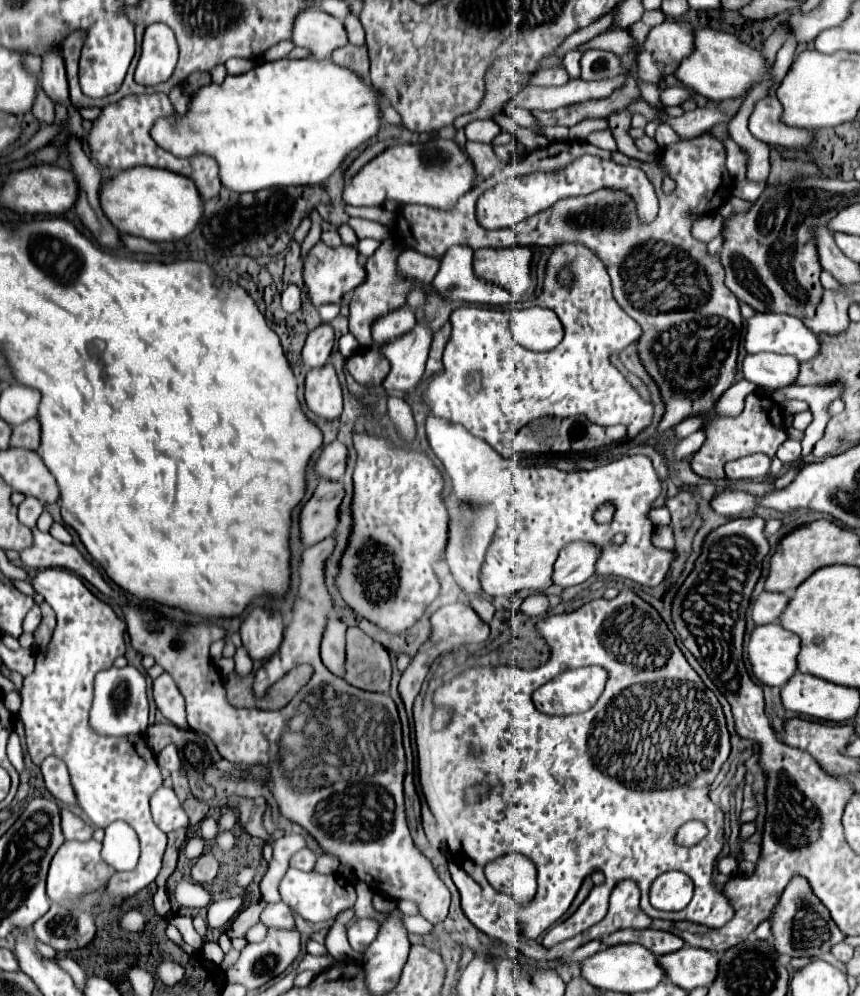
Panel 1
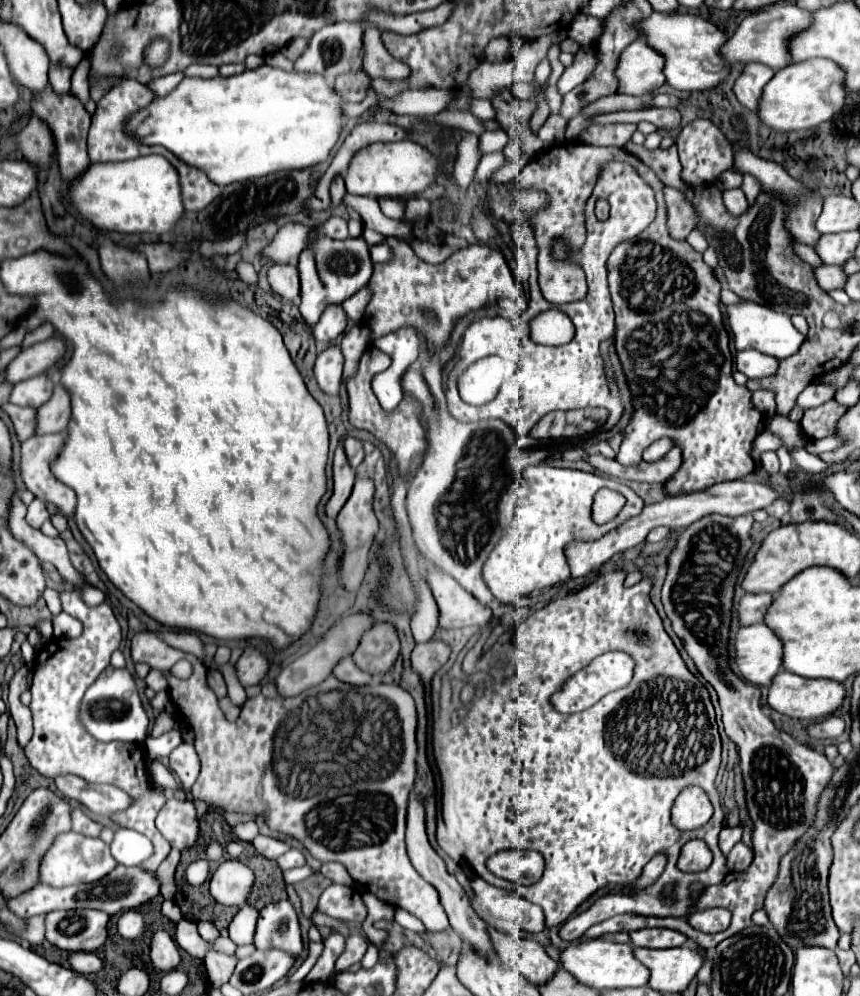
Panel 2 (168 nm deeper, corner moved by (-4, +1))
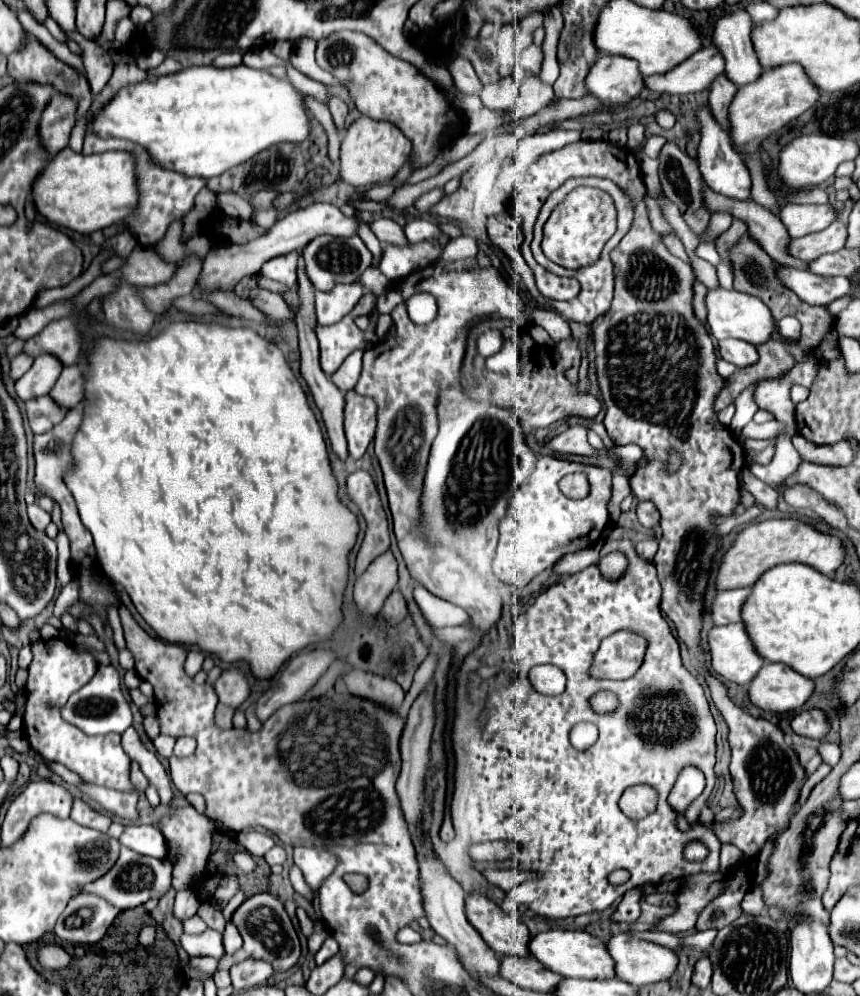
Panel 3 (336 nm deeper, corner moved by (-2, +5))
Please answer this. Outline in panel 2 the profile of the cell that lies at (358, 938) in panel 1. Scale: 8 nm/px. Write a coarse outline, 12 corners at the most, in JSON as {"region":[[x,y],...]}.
{"region":[[360,935],[346,939],[346,949],[336,961],[336,973],[358,963],[368,943]]}

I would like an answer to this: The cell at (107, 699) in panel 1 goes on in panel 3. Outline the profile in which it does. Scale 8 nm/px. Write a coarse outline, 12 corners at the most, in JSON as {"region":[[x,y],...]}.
{"region":[[112,665],[60,709],[86,735],[124,733],[132,711]]}

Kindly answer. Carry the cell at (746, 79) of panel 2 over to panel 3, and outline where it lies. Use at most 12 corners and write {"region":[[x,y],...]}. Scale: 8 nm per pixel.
{"region":[[740,9],[714,27],[726,77],[754,83],[762,65],[750,41],[750,15]]}

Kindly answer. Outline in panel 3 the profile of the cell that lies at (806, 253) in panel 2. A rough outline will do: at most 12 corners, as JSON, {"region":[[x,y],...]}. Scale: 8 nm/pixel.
{"region":[[800,63],[766,69],[732,101],[730,133],[752,175],[752,201],[774,215],[758,159],[764,137],[822,91]]}

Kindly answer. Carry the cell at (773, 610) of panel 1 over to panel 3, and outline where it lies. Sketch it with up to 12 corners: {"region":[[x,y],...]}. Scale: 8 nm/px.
{"region":[[750,589],[718,591],[712,607],[716,625],[740,621]]}

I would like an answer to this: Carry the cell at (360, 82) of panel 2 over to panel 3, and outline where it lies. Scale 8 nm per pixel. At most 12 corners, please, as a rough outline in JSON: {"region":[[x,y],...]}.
{"region":[[336,95],[330,99],[328,109],[336,127],[344,127],[348,105]]}

